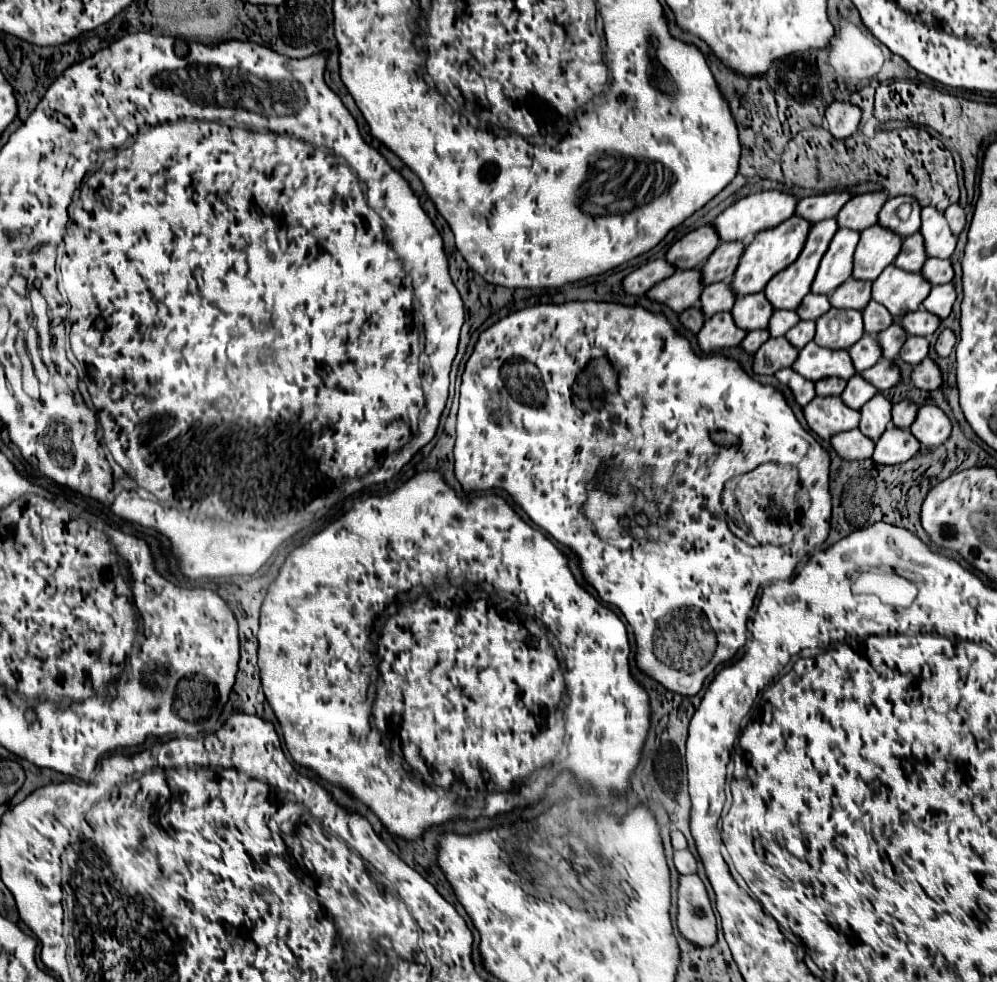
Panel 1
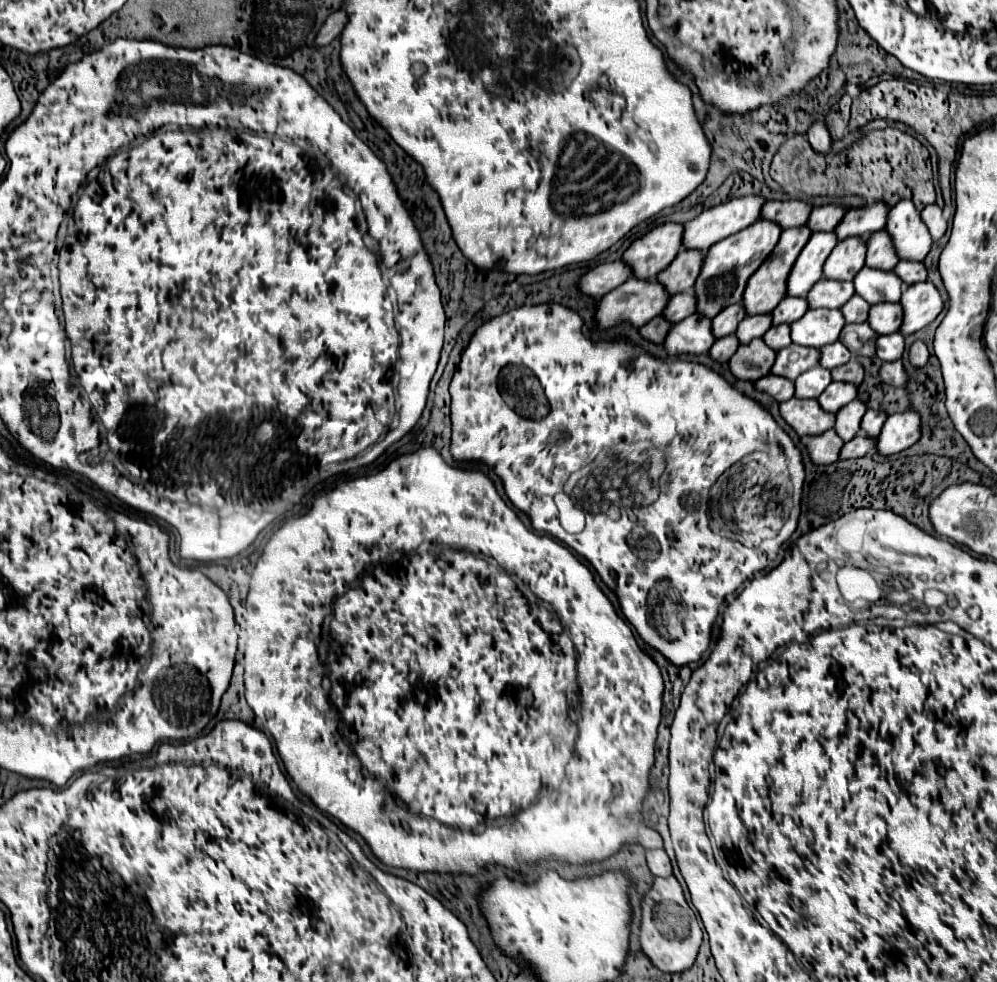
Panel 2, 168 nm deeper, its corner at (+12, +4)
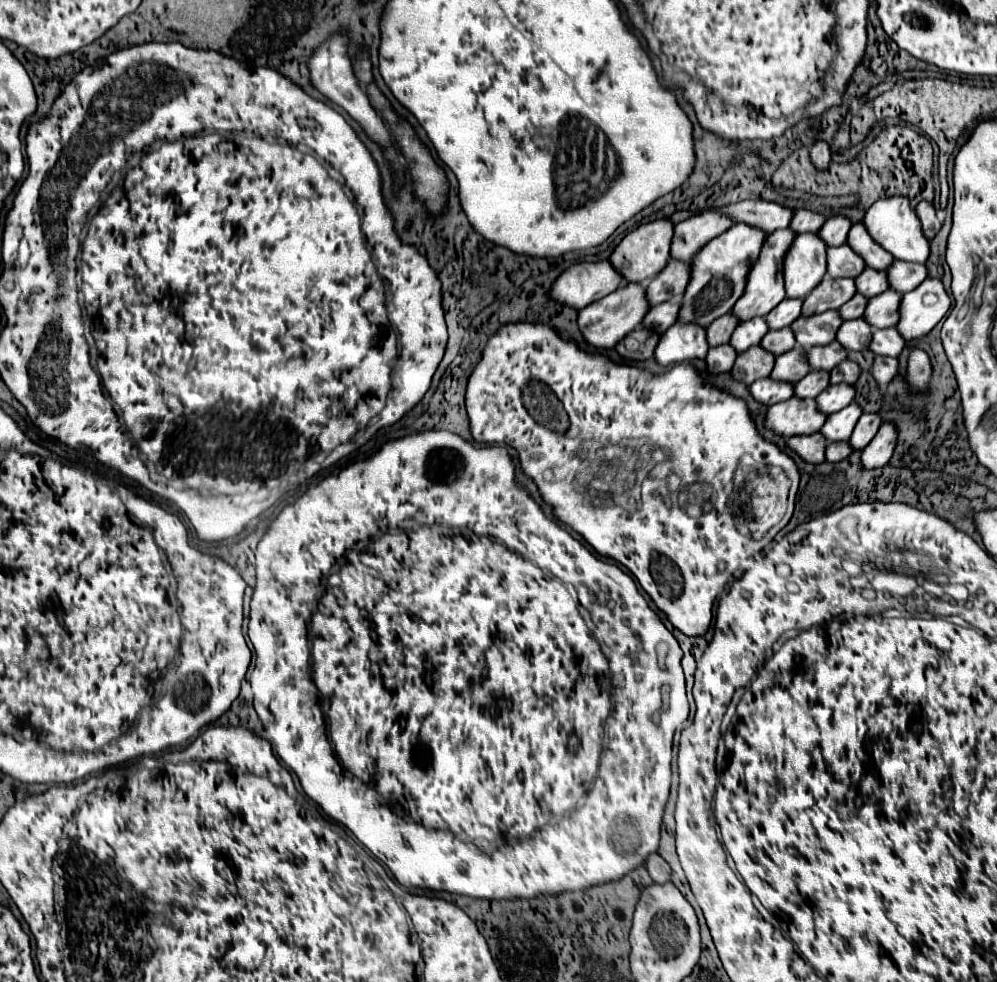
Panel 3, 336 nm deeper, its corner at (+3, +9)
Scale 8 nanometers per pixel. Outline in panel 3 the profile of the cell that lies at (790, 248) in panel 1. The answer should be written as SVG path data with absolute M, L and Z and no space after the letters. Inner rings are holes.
M732 225L722 235L708 241L694 257L690 267L690 281L680 301L678 321L680 323L694 323L700 327L708 327L714 319L730 313L732 305L740 299L746 275L750 265L760 255L760 245L764 243L764 233L760 229L752 229L750 225Z

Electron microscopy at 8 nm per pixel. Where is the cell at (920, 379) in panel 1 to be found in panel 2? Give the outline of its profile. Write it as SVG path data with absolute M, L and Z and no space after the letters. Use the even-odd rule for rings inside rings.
M895 360L895 362L883 362L881 372L879 372L879 378L881 378L883 382L891 384L891 386L905 386L907 380L909 380L901 360Z

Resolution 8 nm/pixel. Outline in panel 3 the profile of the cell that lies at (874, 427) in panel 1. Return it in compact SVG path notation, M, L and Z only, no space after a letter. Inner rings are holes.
M850 403L842 411L836 411L836 413L828 415L820 433L828 441L848 441L848 435L852 435L852 429L856 427L860 415L862 415L860 407L856 403Z

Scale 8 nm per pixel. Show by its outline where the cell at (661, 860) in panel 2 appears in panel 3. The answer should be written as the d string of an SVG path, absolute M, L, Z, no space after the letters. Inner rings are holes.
M652 853L646 859L646 869L648 869L648 873L650 873L654 883L662 885L662 883L670 881L670 867L668 867L668 863L658 853Z

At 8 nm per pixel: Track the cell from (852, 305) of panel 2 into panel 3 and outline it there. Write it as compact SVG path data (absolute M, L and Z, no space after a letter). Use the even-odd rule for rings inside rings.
M856 293L850 301L846 301L846 305L842 305L842 307L838 309L840 317L842 317L844 321L846 321L846 319L858 319L858 317L862 317L866 301L868 301L866 297L860 297L860 295Z

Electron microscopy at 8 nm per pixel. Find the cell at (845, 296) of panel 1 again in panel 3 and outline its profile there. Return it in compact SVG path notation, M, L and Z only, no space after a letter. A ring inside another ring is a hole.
M824 277L804 299L802 303L802 315L818 315L828 309L842 307L848 299L852 299L856 293L856 287L852 285L852 279L832 279Z

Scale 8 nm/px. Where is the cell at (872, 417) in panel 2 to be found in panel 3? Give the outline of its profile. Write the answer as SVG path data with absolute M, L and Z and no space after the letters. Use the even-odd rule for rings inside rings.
M862 415L858 419L858 425L854 427L848 443L854 451L860 451L864 449L864 445L868 445L868 441L872 441L872 437L876 435L876 429L882 425L882 419L880 415Z

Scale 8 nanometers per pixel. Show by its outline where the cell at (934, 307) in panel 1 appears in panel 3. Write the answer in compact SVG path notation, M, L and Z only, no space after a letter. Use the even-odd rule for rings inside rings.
M924 279L914 291L904 293L900 301L900 321L896 325L904 341L928 335L948 313L952 301L940 279Z

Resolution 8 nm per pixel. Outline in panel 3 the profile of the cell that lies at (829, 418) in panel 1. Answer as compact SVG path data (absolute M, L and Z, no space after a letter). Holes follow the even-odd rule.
M788 399L784 403L776 403L766 411L766 429L780 437L792 435L812 435L820 431L826 415L816 409L816 401L808 399Z

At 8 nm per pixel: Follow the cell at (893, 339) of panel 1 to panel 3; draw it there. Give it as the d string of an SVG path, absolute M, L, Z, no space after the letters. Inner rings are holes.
M864 319L844 321L836 333L836 341L850 351L862 351L872 341L872 327Z

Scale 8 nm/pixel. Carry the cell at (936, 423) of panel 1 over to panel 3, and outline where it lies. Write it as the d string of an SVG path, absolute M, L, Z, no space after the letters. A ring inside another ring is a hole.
M882 423L876 437L860 453L862 469L884 467L888 463L888 459L892 457L894 445L896 445L896 429L894 429L894 425L892 423Z

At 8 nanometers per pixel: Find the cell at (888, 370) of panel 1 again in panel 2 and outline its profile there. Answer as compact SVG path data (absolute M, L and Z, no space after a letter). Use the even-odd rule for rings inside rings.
M851 358L851 362L847 362L847 364L839 366L839 368L835 368L831 374L833 374L833 380L853 382L853 384L859 386L859 384L863 382L863 378L865 378L865 368L863 368L857 360Z

